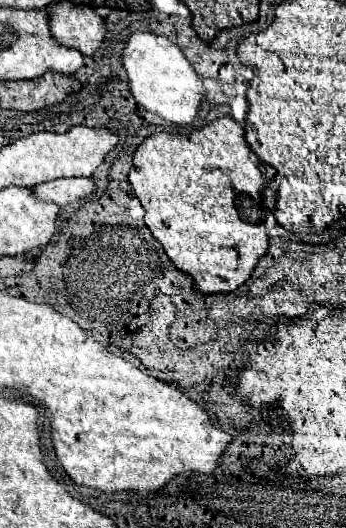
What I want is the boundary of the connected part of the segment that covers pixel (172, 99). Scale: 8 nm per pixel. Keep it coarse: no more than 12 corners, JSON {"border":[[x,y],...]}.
{"border":[[135,31],[121,65],[141,107],[177,125],[203,101],[175,43]]}

